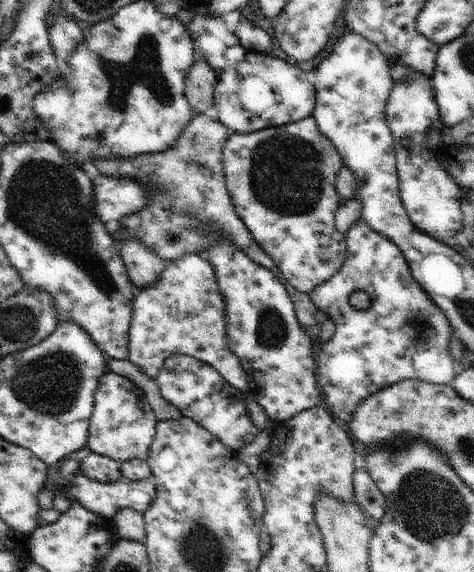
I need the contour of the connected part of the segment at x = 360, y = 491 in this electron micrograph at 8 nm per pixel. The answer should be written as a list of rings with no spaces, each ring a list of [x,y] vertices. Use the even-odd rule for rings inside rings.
[[[366,468],[355,470],[353,484],[353,502],[363,511],[368,512],[371,517],[381,521],[383,514],[385,514],[387,497],[381,493],[381,490],[379,490]]]

